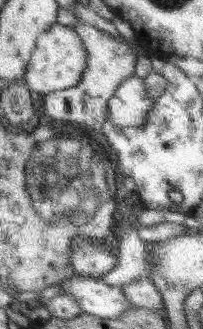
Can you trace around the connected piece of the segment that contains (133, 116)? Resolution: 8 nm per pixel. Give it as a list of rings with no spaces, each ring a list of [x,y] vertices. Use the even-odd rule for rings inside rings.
[[[134,74],[124,80],[115,91],[115,94],[108,100],[108,119],[115,126],[141,127],[146,124],[150,116],[156,115],[157,102],[148,97],[145,92],[144,78]]]

